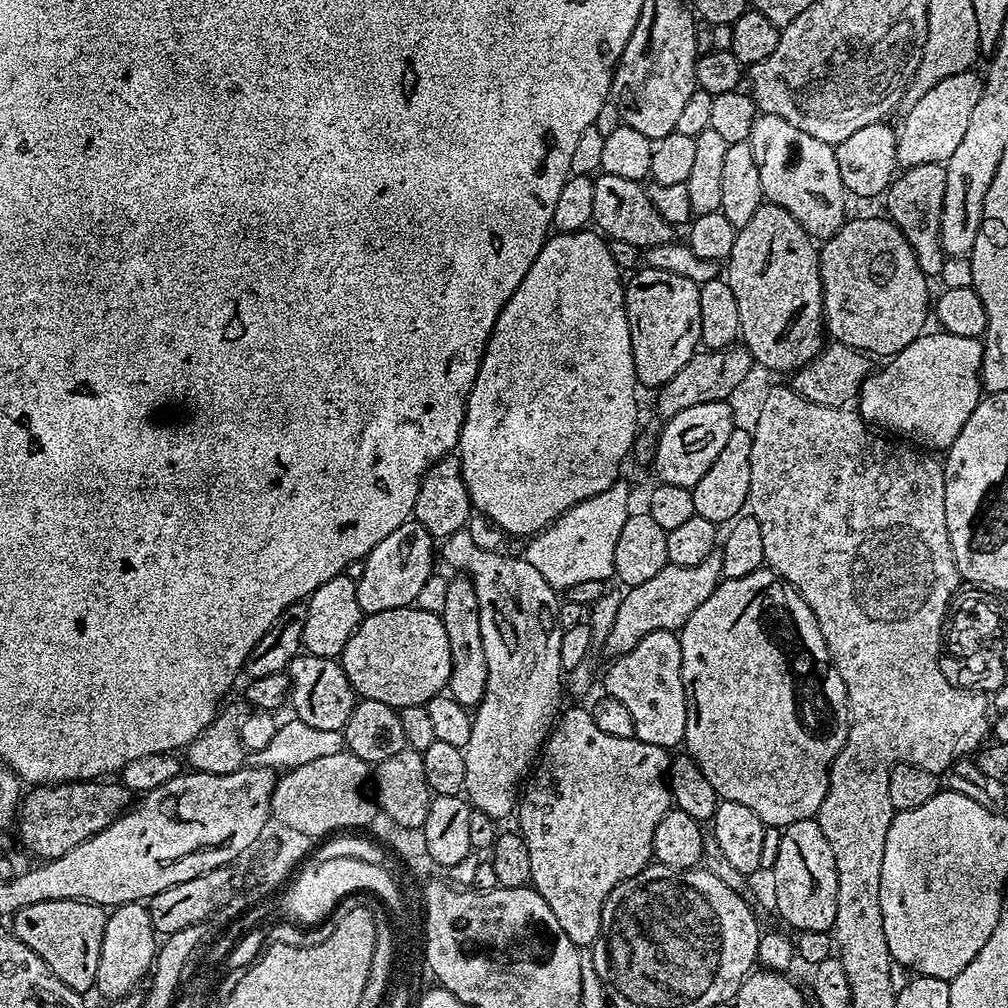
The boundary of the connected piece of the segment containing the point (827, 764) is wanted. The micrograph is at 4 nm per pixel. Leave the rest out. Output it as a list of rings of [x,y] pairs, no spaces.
[[[765,566],[754,574],[746,574],[746,578],[733,580],[721,579],[720,584],[690,614],[684,627],[679,629],[680,645],[682,646],[682,686],[686,690],[688,717],[686,718],[686,734],[683,747],[687,755],[696,761],[696,765],[706,774],[706,782],[714,786],[721,800],[742,802],[749,810],[754,810],[758,818],[769,828],[788,828],[794,822],[811,820],[822,806],[822,798],[826,798],[828,789],[828,772],[832,768],[834,758],[842,750],[848,737],[850,717],[848,714],[848,691],[846,682],[842,682],[842,674],[838,674],[832,656],[828,653],[826,638],[822,638],[822,630],[818,626],[818,618],[814,618],[814,610],[800,596],[800,591],[787,584],[777,572]]]

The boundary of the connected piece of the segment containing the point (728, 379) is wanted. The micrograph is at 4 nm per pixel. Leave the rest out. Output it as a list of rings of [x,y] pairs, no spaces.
[[[729,346],[723,348],[713,348],[711,350],[697,350],[690,362],[670,378],[664,387],[655,393],[656,412],[661,416],[661,421],[667,422],[674,418],[684,408],[698,406],[702,402],[728,402],[732,395],[744,384],[744,379],[751,374],[754,369],[752,355],[743,346]]]

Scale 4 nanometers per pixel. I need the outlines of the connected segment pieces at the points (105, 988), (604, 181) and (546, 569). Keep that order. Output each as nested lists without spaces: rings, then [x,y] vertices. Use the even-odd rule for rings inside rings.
[[[143,903],[121,904],[107,913],[108,921],[102,934],[102,954],[98,958],[95,995],[100,995],[105,1002],[121,1000],[137,991],[140,983],[156,963],[158,951],[158,933],[152,927],[152,919]]]
[[[609,172],[597,175],[593,179],[594,206],[591,223],[608,240],[630,242],[630,246],[638,246],[642,250],[673,243],[674,225],[666,222],[666,218],[662,218],[662,214],[654,210],[649,189],[644,187],[639,180],[618,178]]]
[[[624,482],[614,483],[606,490],[602,490],[602,494],[594,494],[594,498],[586,498],[570,506],[570,510],[566,510],[557,520],[553,520],[543,532],[531,537],[527,541],[528,549],[522,552],[523,559],[528,560],[530,566],[534,566],[534,570],[538,570],[542,578],[546,578],[550,587],[557,590],[575,586],[578,582],[609,581],[616,574],[614,549],[618,547],[618,537],[622,535],[622,526],[626,526],[626,518],[629,515],[628,488]]]

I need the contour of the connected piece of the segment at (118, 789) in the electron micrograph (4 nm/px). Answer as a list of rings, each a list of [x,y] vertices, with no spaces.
[[[73,780],[70,784],[46,784],[36,786],[32,792],[23,797],[18,809],[18,829],[20,828],[20,840],[32,847],[32,852],[41,861],[47,862],[66,854],[66,850],[74,850],[84,840],[89,840],[94,834],[106,830],[120,816],[128,811],[133,803],[133,793],[124,787],[123,783],[104,784],[108,782],[93,782],[91,780]]]

